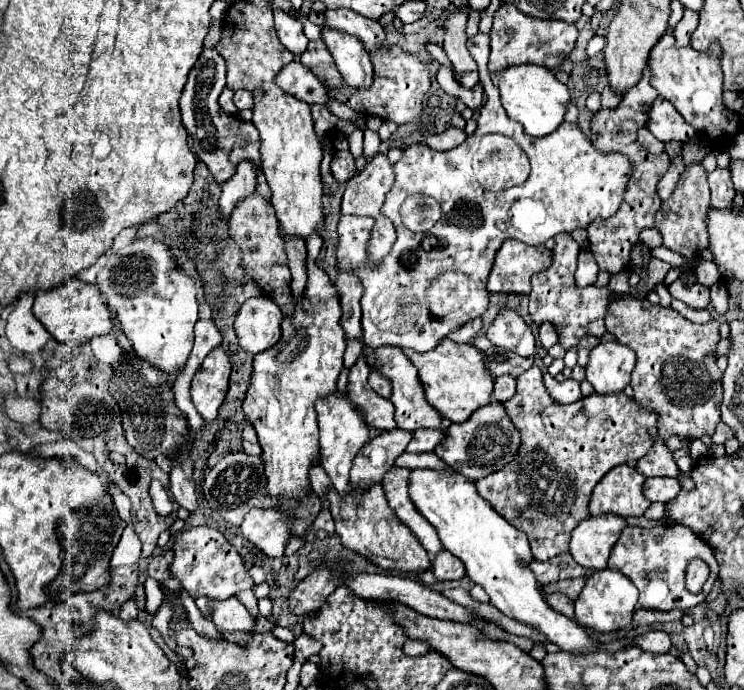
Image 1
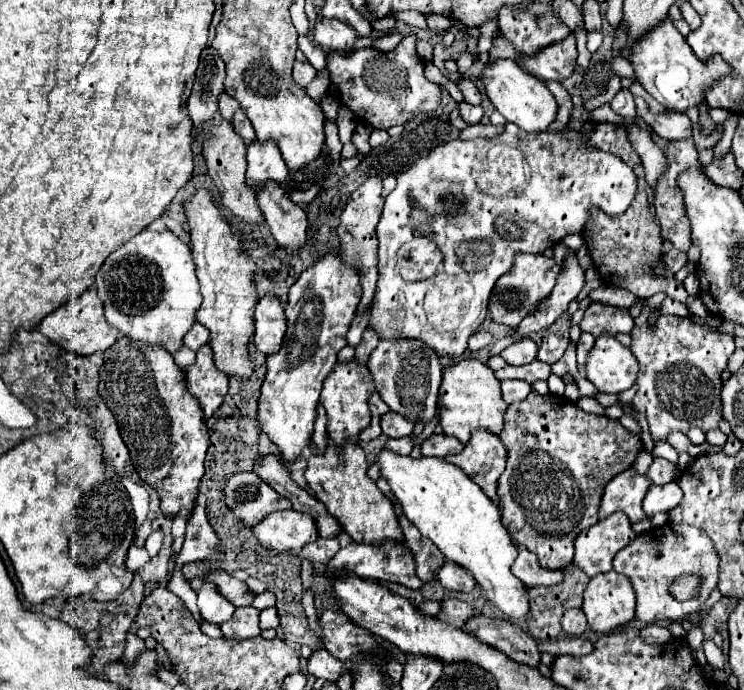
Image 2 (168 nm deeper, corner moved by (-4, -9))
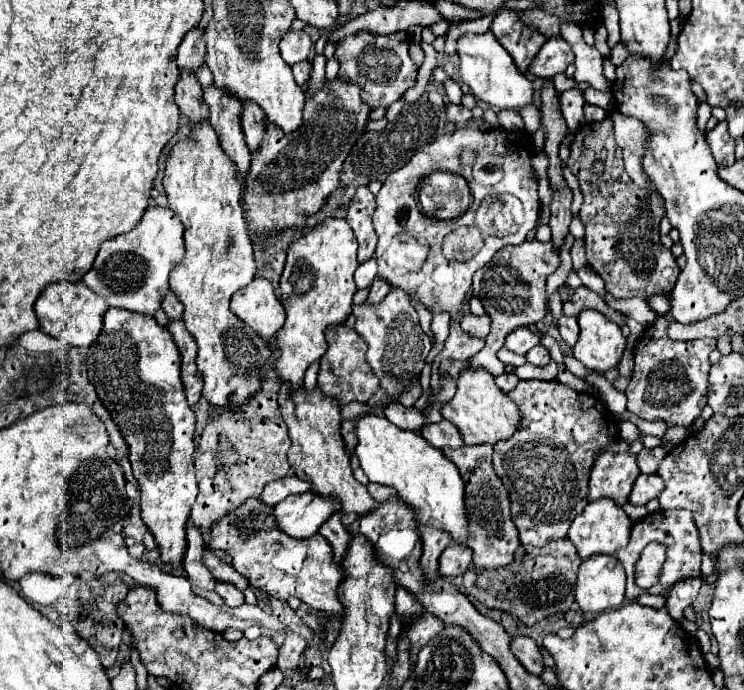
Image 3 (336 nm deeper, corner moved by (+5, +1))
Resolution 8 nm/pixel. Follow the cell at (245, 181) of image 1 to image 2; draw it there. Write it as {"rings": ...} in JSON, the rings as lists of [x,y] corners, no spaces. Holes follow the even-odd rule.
{"rings":[[[251,143],[247,147],[247,179],[245,185],[251,191],[259,191],[267,181],[283,183],[289,179],[289,171],[275,143]]]}

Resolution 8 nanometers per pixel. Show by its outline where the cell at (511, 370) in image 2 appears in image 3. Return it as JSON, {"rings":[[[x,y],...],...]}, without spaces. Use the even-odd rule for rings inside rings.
{"rings":[[[536,345],[530,353],[526,353],[526,359],[532,365],[548,365],[550,363],[550,351],[544,345]]]}

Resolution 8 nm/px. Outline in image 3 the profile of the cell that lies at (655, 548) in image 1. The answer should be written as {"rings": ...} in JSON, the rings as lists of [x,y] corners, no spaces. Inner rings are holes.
{"rings":[[[660,509],[656,513],[646,515],[644,519],[636,521],[632,527],[632,537],[630,543],[620,549],[620,553],[616,553],[616,557],[620,559],[620,563],[626,569],[626,599],[634,601],[638,595],[642,593],[654,593],[658,595],[662,589],[672,587],[676,581],[680,579],[688,579],[688,577],[700,577],[700,559],[702,559],[702,549],[700,549],[700,539],[696,533],[696,525],[692,521],[692,513],[688,513],[686,509]],[[652,541],[664,543],[666,545],[666,561],[664,567],[660,571],[660,579],[656,585],[652,585],[650,589],[640,589],[634,583],[634,565],[640,557],[640,553],[644,551],[644,547]]]}

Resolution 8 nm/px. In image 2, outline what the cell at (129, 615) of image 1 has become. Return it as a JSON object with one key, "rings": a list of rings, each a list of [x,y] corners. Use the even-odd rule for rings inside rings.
{"rings":[[[127,633],[127,643],[125,643],[125,653],[123,653],[123,657],[125,657],[125,661],[133,661],[133,659],[137,659],[137,655],[141,653],[141,649],[145,647],[145,643],[143,643],[143,639],[139,637],[139,635],[135,635],[135,633]]]}

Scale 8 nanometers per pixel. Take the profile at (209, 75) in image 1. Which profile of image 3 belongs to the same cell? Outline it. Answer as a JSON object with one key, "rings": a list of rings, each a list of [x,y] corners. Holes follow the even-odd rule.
{"rings":[[[194,27],[192,31],[188,31],[188,35],[182,39],[178,47],[178,67],[196,71],[204,63],[204,49],[204,29]]]}

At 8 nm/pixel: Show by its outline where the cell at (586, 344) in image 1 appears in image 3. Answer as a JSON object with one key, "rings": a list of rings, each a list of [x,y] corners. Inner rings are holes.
{"rings":[[[562,315],[560,319],[558,319],[558,331],[560,331],[560,337],[564,339],[564,343],[572,349],[572,345],[574,345],[574,341],[576,341],[576,337],[578,337],[578,325],[576,325],[576,317],[566,317],[566,315]]]}

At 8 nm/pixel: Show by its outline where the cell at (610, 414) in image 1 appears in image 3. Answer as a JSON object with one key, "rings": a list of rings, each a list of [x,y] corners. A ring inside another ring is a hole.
{"rings":[[[520,381],[516,389],[508,393],[510,399],[514,399],[522,411],[522,423],[520,429],[508,439],[500,441],[500,445],[494,445],[494,469],[498,477],[502,479],[504,487],[510,491],[512,501],[512,517],[518,527],[518,537],[522,545],[546,545],[548,541],[566,537],[568,527],[572,519],[584,511],[588,505],[588,479],[590,469],[596,459],[596,453],[604,449],[606,443],[618,439],[618,427],[614,421],[614,415],[608,411],[608,407],[596,399],[584,393],[578,393],[570,389],[568,385],[560,381]]]}

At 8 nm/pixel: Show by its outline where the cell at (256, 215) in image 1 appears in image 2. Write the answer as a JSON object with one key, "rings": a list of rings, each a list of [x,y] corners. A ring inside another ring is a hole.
{"rings":[[[217,115],[217,119],[213,119],[213,123],[209,123],[209,143],[205,143],[205,147],[203,147],[203,157],[207,161],[209,175],[221,193],[221,203],[235,217],[249,221],[249,223],[263,225],[265,217],[255,199],[255,193],[245,187],[245,167],[247,167],[245,151],[247,151],[247,145],[243,143],[243,139],[233,131],[233,127],[221,115]]]}

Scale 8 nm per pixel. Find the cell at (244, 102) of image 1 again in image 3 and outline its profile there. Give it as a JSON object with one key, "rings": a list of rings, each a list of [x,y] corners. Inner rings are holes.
{"rings":[[[216,85],[204,87],[204,101],[210,107],[210,121],[216,133],[220,133],[220,141],[228,149],[228,157],[236,161],[240,177],[248,173],[248,145],[244,135],[240,133],[240,101],[238,97],[230,97],[228,91],[220,91]]]}

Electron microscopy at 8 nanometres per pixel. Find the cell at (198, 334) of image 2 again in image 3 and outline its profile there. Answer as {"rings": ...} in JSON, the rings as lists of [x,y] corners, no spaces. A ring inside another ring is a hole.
{"rings":[[[168,291],[166,297],[164,297],[164,301],[162,301],[162,309],[168,315],[168,319],[180,319],[182,311],[184,311],[184,305],[178,301],[178,297],[174,295],[174,291]]]}

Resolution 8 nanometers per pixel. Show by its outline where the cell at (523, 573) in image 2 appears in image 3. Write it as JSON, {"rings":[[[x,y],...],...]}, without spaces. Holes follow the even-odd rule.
{"rings":[[[462,445],[460,449],[444,449],[442,451],[460,471],[464,479],[464,503],[466,503],[466,519],[470,541],[468,547],[474,551],[476,567],[504,567],[512,563],[514,551],[520,545],[518,529],[510,515],[510,497],[492,467],[492,447],[490,445]]]}

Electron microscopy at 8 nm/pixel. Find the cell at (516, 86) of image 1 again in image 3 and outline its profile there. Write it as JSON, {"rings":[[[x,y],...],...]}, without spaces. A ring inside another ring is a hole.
{"rings":[[[488,31],[488,33],[466,33],[458,39],[456,53],[460,57],[460,79],[464,85],[472,89],[476,99],[486,101],[492,107],[498,109],[520,109],[528,103],[532,103],[532,93],[534,87],[532,83],[516,69],[512,57],[508,51],[498,43],[498,39]]]}

